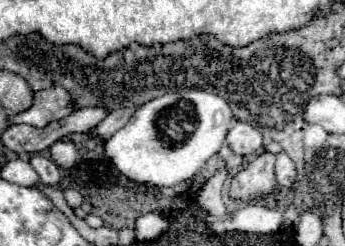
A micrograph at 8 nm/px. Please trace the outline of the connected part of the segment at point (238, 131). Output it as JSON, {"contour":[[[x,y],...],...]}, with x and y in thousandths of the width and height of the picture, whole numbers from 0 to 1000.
{"contour":[[[687,488],[670,512],[664,545],[658,545],[658,585],[664,585],[664,602],[681,626],[728,634],[733,618],[757,610],[757,593],[762,593],[762,545],[739,512],[728,512],[728,504],[704,496],[704,488]]]}

